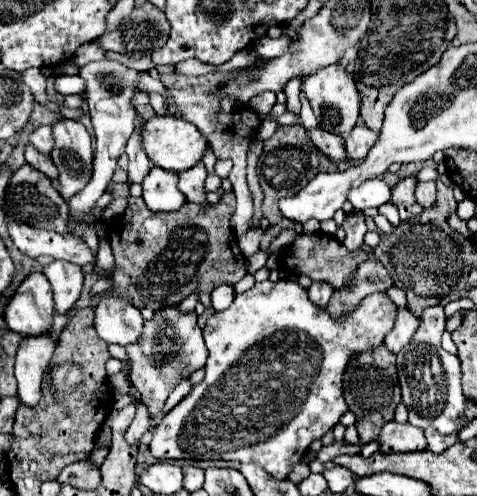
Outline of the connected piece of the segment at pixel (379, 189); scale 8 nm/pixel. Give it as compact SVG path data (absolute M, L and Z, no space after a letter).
M379 178L365 180L361 186L357 186L357 188L353 188L349 192L347 200L351 202L351 206L355 210L365 210L365 208L371 208L371 206L381 206L381 204L391 200L391 188L383 180L379 180Z

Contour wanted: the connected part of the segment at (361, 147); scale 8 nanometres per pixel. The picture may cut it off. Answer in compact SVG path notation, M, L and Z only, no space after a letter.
M357 124L349 132L349 136L345 138L345 154L347 154L347 160L361 162L369 154L369 148L373 148L375 142L377 142L377 132L369 130L363 124Z

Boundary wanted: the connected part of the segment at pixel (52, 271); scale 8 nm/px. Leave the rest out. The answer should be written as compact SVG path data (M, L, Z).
M53 260L43 268L43 274L51 284L55 310L59 314L67 314L81 296L81 288L83 288L81 266L69 264L65 260Z

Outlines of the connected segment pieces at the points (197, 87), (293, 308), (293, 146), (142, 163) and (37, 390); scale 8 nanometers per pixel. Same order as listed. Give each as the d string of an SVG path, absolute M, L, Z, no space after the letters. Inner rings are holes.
M211 72L205 76L161 76L161 82L171 90L171 96L175 98L177 106L183 106L183 108L179 108L183 118L189 122L195 122L199 132L209 140L215 156L221 160L229 158L233 162L233 168L229 172L229 182L233 184L233 192L237 196L237 208L235 208L235 214L231 216L231 224L233 224L235 236L243 236L249 230L249 220L253 216L253 200L251 200L247 180L245 180L245 154L253 140L255 128L259 126L259 116L247 112L247 108L241 108L241 114L239 112L233 112L233 114L221 112L219 98L209 94L209 90L219 88L227 78L231 78L231 72Z
M265 280L261 284L255 284L251 290L243 292L243 294L237 294L235 300L233 300L233 304L227 310L215 312L207 320L207 326L203 330L205 344L207 344L207 350L209 350L209 360L205 364L207 374L205 374L205 378L203 378L201 384L197 384L171 412L167 412L155 424L155 428L153 428L153 440L149 444L151 456L155 456L155 458L171 458L171 460L185 458L185 460L237 460L237 462L255 462L255 464L261 464L261 468L267 470L271 476L275 476L279 480L287 478L287 474L291 472L291 466L301 460L301 456L307 452L309 444L313 440L317 440L317 438L323 438L341 420L341 416L349 410L347 404L345 404L345 398L343 398L343 374L345 374L345 368L347 368L349 360L355 354L361 354L365 350L373 350L375 346L379 346L383 342L383 338L387 336L387 332L393 328L393 324L395 324L395 304L383 292L377 292L377 294L371 294L371 296L363 298L361 304L355 310L347 310L347 312L343 312L341 318L333 318L327 312L327 308L319 308L317 304L313 304L309 300L307 288L303 288L299 282L291 282L291 280L271 282L271 280Z
M299 124L277 126L275 134L263 142L263 154L259 156L259 164L257 164L259 184L261 184L261 190L265 194L265 198L263 198L263 216L271 224L281 222L283 218L281 218L281 212L277 208L277 200L283 198L283 196L293 196L299 190L297 184L307 184L321 170L331 172L331 170L337 170L337 166L335 166L335 162L331 162L325 154L321 154L311 144L311 140L307 138L307 130ZM293 186L295 186L295 190L291 190L291 194L289 194L289 188L293 188Z
M137 116L135 120L135 132L133 136L129 138L127 142L127 156L129 156L129 168L127 168L127 184L141 184L143 178L147 176L147 172L153 168L153 164L149 162L143 146L141 146L141 124L143 124L143 118Z
M53 336L23 338L15 360L15 378L19 382L19 400L35 406L41 400L41 382L55 350Z

